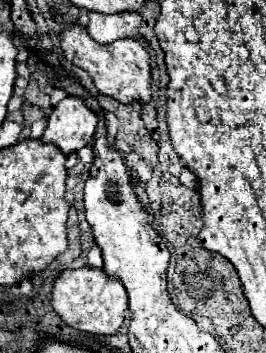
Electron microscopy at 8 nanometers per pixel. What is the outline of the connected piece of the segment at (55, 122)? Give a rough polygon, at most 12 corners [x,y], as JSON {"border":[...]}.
{"border":[[76,96],[48,116],[42,142],[62,154],[92,144],[98,116]]}

